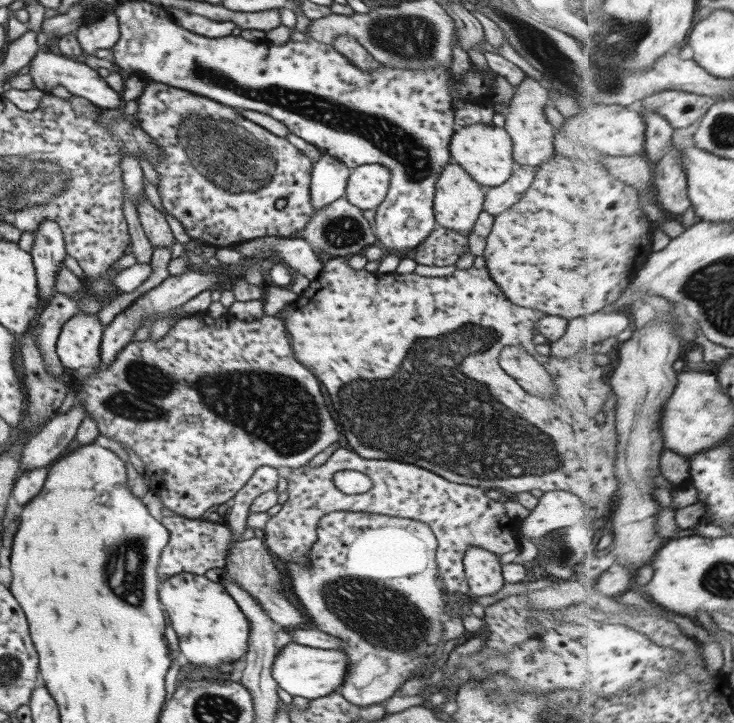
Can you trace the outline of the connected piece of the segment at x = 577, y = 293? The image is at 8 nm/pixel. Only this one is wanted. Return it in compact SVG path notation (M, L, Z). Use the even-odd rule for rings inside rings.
M555 151L553 157L540 167L536 168L536 173L532 184L524 193L524 196L512 208L505 210L502 214L495 216L492 230L488 234L487 243L483 256L486 259L485 267L488 269L489 276L500 287L500 290L513 303L518 306L535 308L541 310L544 314L550 316L562 316L565 319L578 318L585 314L596 314L602 309L607 309L612 304L615 304L627 292L627 288L636 279L640 270L642 270L647 258L652 252L652 222L648 219L646 212L640 204L640 193L638 188L630 186L627 182L622 182L614 175L606 174L580 174L574 170L568 170L568 166L564 166L562 156L558 156L558 151Z

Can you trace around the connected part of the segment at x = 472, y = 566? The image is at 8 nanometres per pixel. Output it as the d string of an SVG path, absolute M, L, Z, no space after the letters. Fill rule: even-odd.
M469 546L464 553L463 567L471 590L470 597L496 594L505 584L502 572L503 564L500 563L500 557L484 547Z

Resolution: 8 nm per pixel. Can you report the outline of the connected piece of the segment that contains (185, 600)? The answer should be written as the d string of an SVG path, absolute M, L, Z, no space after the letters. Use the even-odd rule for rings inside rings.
M180 573L168 577L166 582L162 582L160 588L160 602L164 604L164 610L167 611L171 624L176 632L179 647L184 656L195 664L199 669L209 666L216 668L222 663L238 662L243 660L245 652L248 650L248 637L250 634L249 620L242 613L236 601L228 594L225 585L220 582L212 582L212 579L204 575L192 573Z

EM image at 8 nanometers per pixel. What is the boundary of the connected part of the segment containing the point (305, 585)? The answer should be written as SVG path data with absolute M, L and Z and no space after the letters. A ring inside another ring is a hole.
M337 510L330 514L325 514L317 524L317 541L309 550L309 563L282 562L284 564L285 573L289 578L289 585L294 590L294 594L298 597L298 602L302 604L304 612L308 614L312 620L312 626L316 629L335 636L341 640L339 650L347 654L348 664L342 686L339 693L356 706L372 706L384 704L395 693L398 693L401 686L410 678L421 674L425 668L425 664L433 661L432 656L441 651L442 648L442 632L444 632L443 623L446 621L444 617L445 594L443 593L442 584L438 579L439 570L435 559L437 547L437 538L433 530L424 522L412 520L411 518L393 517L381 514L370 514L361 512L348 512L346 510ZM348 554L350 554L350 577L346 571L346 562L348 562Z

